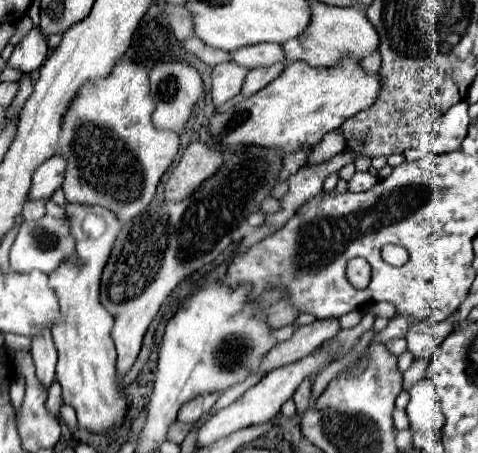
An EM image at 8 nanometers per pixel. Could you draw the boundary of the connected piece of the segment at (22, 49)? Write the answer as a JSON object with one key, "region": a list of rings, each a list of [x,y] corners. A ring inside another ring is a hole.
{"region":[[[34,26],[24,38],[20,44],[14,46],[14,52],[8,60],[8,66],[12,68],[18,68],[26,74],[38,70],[44,60],[48,56],[48,46],[46,46],[46,36],[40,32],[38,26]]]}

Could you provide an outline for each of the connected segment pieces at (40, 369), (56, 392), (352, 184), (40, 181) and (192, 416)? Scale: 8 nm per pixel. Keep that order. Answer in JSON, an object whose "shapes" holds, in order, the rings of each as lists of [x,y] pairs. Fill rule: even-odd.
{"shapes":[[[[42,330],[38,336],[32,338],[32,348],[30,354],[34,358],[34,366],[36,366],[36,376],[42,384],[44,390],[50,388],[52,380],[54,380],[54,372],[56,372],[56,348],[54,348],[54,340],[52,334],[48,330]]],[[[54,382],[52,390],[48,390],[50,396],[48,396],[48,410],[52,416],[60,418],[60,408],[62,408],[62,388],[58,382]]],[[[356,172],[354,178],[348,182],[348,188],[352,192],[364,192],[364,190],[372,188],[376,182],[378,182],[378,178],[372,176],[370,172]]],[[[56,154],[48,158],[32,176],[32,188],[30,188],[30,200],[36,198],[50,198],[56,188],[62,186],[66,172],[66,160],[64,156]]],[[[210,394],[210,396],[200,396],[200,398],[184,404],[182,410],[178,412],[178,422],[182,422],[182,424],[194,424],[194,422],[198,422],[200,416],[204,412],[208,412],[214,406],[216,400],[218,400],[218,394]]]]}

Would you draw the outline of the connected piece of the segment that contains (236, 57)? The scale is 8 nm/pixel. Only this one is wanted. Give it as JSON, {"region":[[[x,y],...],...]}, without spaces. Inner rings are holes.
{"region":[[[254,44],[248,48],[240,48],[236,52],[230,52],[230,60],[246,68],[258,68],[258,66],[268,66],[284,60],[284,52],[280,44]]]}

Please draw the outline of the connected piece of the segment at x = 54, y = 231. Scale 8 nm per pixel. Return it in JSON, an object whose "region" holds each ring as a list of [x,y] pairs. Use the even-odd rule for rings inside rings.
{"region":[[[42,216],[40,220],[24,220],[18,236],[12,244],[10,250],[10,268],[12,272],[32,272],[40,270],[44,274],[52,274],[60,264],[76,260],[76,250],[74,250],[74,236],[70,232],[70,220],[68,218],[52,218],[52,216]]]}

